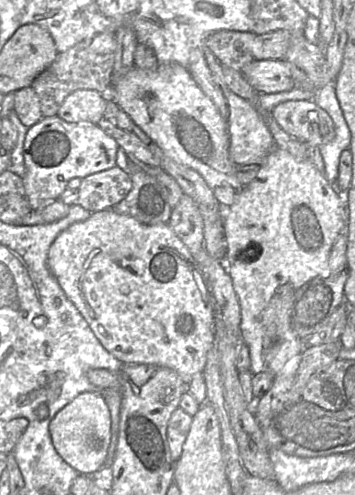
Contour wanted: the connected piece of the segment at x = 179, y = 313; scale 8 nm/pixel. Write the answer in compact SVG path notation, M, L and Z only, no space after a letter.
M112 209L91 213L87 220L72 224L56 237L48 251L47 267L66 297L79 311L102 346L122 363L156 365L170 368L187 385L195 374L200 372L203 374L207 353L214 341L213 301L211 294L202 281L202 273L198 264L167 223L156 225L143 224L130 216L118 214Z

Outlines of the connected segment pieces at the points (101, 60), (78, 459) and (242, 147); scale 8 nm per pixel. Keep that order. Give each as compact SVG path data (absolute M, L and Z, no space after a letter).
M105 32L88 38L57 55L53 63L39 74L32 83L40 99L43 117L55 116L65 98L77 90L96 90L110 95L117 50L115 33Z
M101 393L79 394L50 421L49 432L57 453L79 474L91 475L106 465L111 440L111 418Z
M236 93L228 95L229 156L235 165L260 165L274 149L266 114Z

